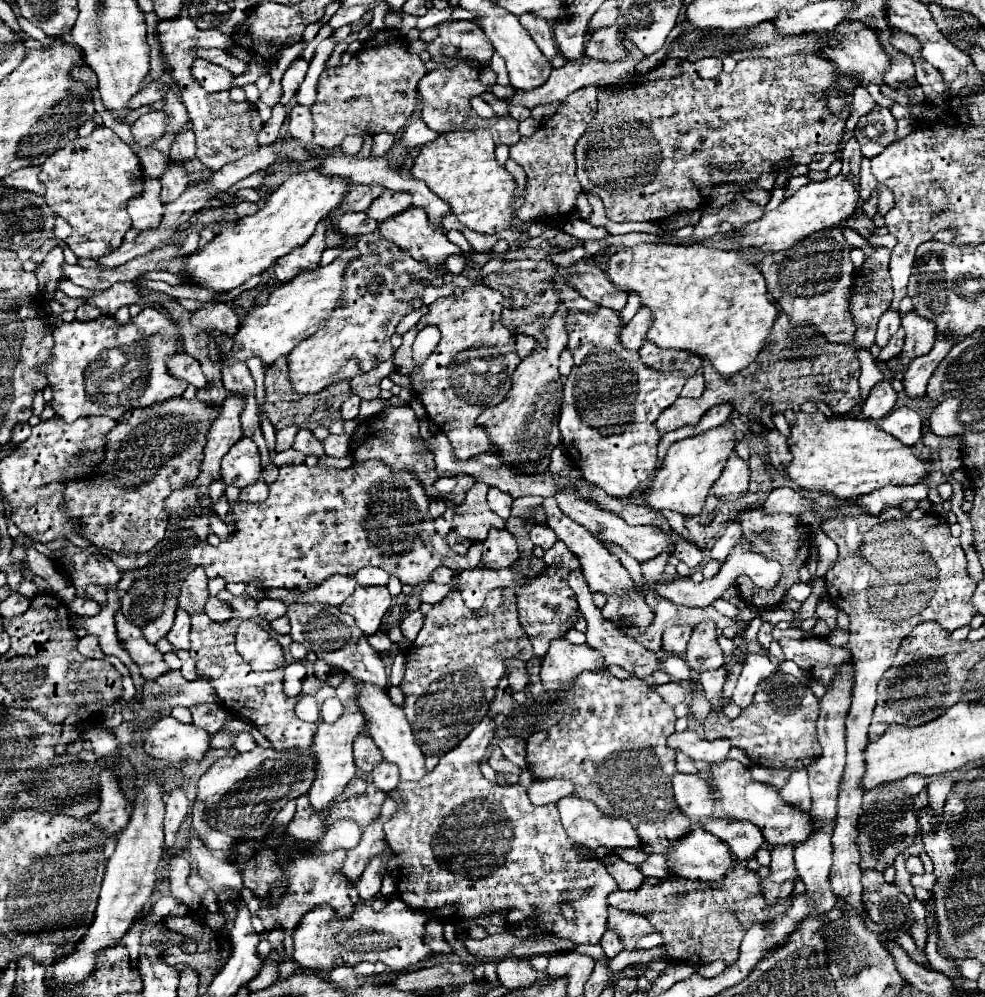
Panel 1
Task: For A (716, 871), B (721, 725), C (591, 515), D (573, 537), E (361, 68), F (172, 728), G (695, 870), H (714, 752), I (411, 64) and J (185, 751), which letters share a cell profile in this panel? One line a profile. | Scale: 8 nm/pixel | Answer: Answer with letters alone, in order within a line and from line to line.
A G
B
C
D
E I
F J
H

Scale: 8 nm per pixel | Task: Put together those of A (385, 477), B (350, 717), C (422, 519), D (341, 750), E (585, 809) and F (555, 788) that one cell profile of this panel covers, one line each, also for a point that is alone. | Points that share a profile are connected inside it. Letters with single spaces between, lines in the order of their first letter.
A C
B D
E
F

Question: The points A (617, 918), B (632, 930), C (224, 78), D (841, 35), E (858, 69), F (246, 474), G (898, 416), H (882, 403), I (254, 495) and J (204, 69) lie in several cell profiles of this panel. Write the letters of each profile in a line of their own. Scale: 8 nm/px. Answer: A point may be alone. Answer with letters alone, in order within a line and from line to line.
A B
C J
D E
F
G
H
I

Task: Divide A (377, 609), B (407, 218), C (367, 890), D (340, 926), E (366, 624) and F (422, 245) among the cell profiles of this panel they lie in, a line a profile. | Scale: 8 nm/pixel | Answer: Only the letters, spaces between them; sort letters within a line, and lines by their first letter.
A E
B F
C
D

